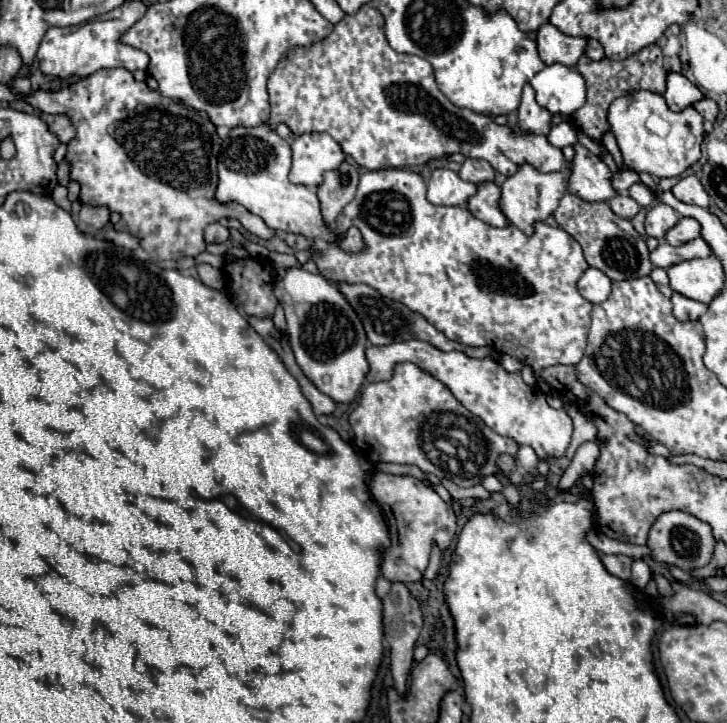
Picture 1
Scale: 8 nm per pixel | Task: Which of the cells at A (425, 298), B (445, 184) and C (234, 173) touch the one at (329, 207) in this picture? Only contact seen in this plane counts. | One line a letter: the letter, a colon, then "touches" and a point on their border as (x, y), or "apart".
A: touches (348, 201)
B: apart
C: touches (320, 210)

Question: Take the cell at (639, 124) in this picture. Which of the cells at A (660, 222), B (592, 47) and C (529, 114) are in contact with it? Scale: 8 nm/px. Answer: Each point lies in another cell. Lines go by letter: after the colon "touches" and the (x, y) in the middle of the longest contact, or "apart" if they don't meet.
A: apart
B: apart
C: apart

